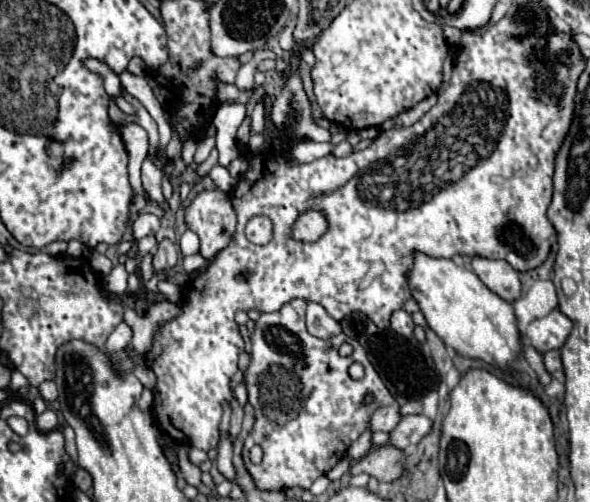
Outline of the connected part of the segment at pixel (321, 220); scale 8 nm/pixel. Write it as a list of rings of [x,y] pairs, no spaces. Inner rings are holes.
[[[305,212],[297,218],[293,226],[293,238],[303,242],[315,242],[319,240],[327,230],[327,220],[321,212]]]

